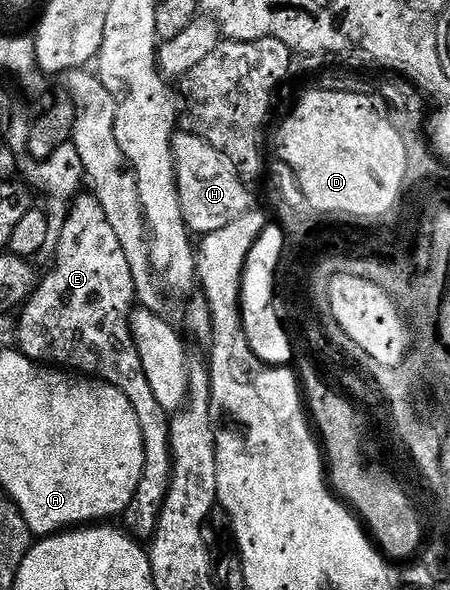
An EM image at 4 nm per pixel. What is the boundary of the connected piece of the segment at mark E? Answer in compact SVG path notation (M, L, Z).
M84 192L71 203L58 244L57 262L39 279L36 291L28 295L28 301L19 311L16 342L20 353L30 361L98 378L101 382L117 386L126 400L130 400L142 428L144 471L142 480L138 480L138 492L134 492L134 500L124 511L122 522L133 538L151 540L156 534L160 513L172 483L172 428L169 411L164 410L154 397L154 391L146 380L146 372L142 372L142 356L138 356L138 348L134 344L132 312L137 302L134 276L130 276L126 252L122 252L122 244L118 244L118 236L114 236L114 228L110 228L110 220L106 220L106 212L102 212L102 204L96 195Z

